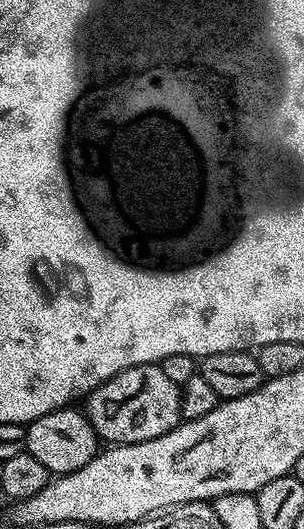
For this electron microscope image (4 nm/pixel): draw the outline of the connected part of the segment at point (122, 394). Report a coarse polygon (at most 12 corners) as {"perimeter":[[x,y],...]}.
{"perimeter":[[157,364],[127,368],[83,410],[109,444],[155,440],[183,421]]}

